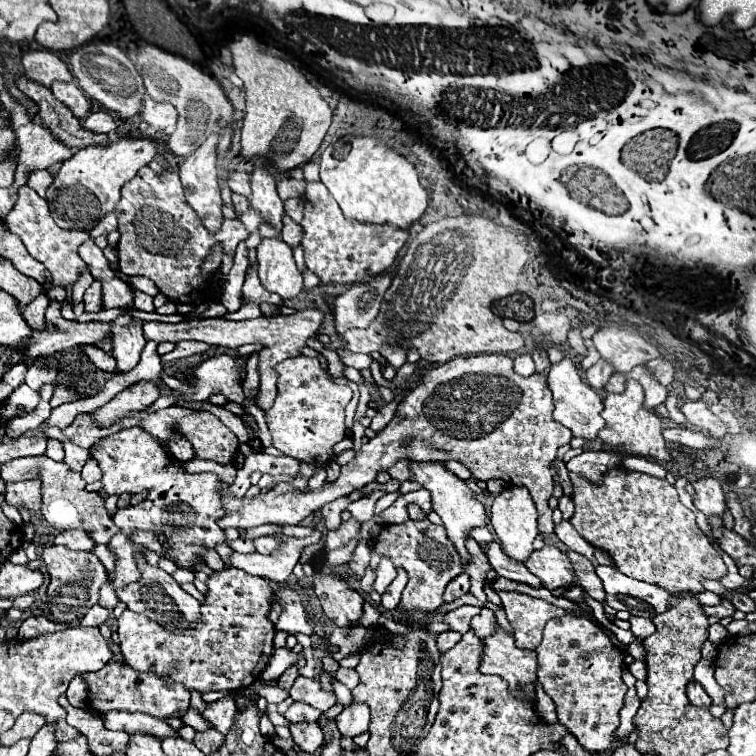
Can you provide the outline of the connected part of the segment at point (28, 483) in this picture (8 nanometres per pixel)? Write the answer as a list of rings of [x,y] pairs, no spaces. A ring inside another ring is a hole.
[[[35,478],[35,480],[23,480],[23,482],[7,482],[5,500],[7,500],[7,504],[15,506],[17,510],[25,508],[25,510],[29,510],[31,516],[37,516],[39,520],[43,520],[43,516],[41,516],[41,480],[39,478]]]

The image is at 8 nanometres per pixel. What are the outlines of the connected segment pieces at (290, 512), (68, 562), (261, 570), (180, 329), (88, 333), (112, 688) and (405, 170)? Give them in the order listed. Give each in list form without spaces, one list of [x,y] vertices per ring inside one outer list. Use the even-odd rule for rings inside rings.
[[[475,354],[475,356],[457,356],[445,364],[433,366],[433,368],[419,368],[419,382],[415,388],[405,390],[403,400],[397,406],[397,412],[393,416],[393,420],[367,444],[363,444],[361,452],[355,454],[355,458],[341,466],[341,476],[333,482],[325,482],[321,488],[307,488],[307,490],[297,490],[297,488],[289,488],[287,482],[277,482],[277,486],[273,490],[269,490],[267,494],[259,494],[259,498],[237,498],[228,491],[229,484],[233,482],[236,476],[237,468],[233,464],[229,466],[221,466],[217,462],[211,460],[199,460],[199,458],[191,458],[187,462],[179,462],[181,468],[185,472],[217,472],[219,479],[225,482],[225,486],[221,488],[221,496],[223,497],[223,505],[225,510],[229,508],[231,514],[227,514],[225,518],[221,518],[221,526],[225,528],[241,528],[247,530],[251,526],[259,526],[259,524],[299,524],[303,518],[307,518],[309,514],[313,514],[315,510],[319,510],[323,504],[333,502],[339,496],[349,496],[353,490],[359,490],[361,486],[373,482],[377,478],[377,474],[381,470],[391,468],[397,460],[415,460],[415,462],[445,462],[445,460],[459,460],[463,462],[469,470],[471,476],[475,480],[491,480],[491,478],[501,478],[509,484],[515,486],[525,486],[531,496],[533,502],[537,506],[539,512],[539,530],[543,534],[553,534],[553,520],[551,514],[553,510],[549,508],[549,498],[553,496],[553,474],[549,470],[557,448],[563,444],[569,444],[569,440],[573,438],[571,430],[565,428],[563,424],[559,424],[553,418],[553,400],[551,400],[551,390],[547,386],[547,380],[543,374],[533,374],[529,378],[517,376],[517,372],[513,370],[513,360],[507,354]],[[411,438],[409,444],[405,444],[405,440]]]
[[[45,546],[41,552],[41,560],[49,572],[49,586],[47,586],[47,602],[51,616],[57,622],[71,624],[73,620],[81,620],[85,612],[97,604],[99,588],[107,578],[105,566],[93,556],[91,552],[73,552],[65,546]]]
[[[315,530],[307,538],[285,538],[281,546],[269,556],[263,556],[259,552],[253,552],[253,554],[235,552],[231,556],[231,564],[249,574],[263,576],[271,582],[285,582],[291,576],[293,566],[299,562],[303,548],[309,544],[315,544],[319,538],[321,538],[319,530]]]
[[[309,308],[295,314],[277,314],[277,316],[259,316],[255,320],[232,321],[223,318],[189,318],[177,324],[169,322],[141,322],[143,334],[147,340],[153,342],[179,342],[179,340],[201,340],[205,344],[215,344],[230,349],[237,349],[245,344],[262,344],[261,360],[259,360],[259,374],[261,374],[261,386],[257,396],[257,406],[261,410],[269,410],[269,406],[275,402],[277,396],[277,372],[275,366],[283,362],[285,358],[299,356],[305,348],[307,340],[317,332],[319,324],[323,320],[323,312]],[[267,345],[267,346],[266,346]]]
[[[57,302],[49,304],[45,314],[49,318],[49,330],[33,332],[33,342],[29,342],[29,354],[53,354],[73,348],[77,344],[99,344],[111,340],[113,322],[71,322],[65,320],[57,308]]]
[[[119,662],[105,664],[97,672],[85,672],[83,680],[89,686],[87,706],[97,714],[107,714],[111,710],[125,710],[125,712],[143,712],[153,718],[167,720],[167,718],[179,718],[189,710],[191,692],[185,690],[185,686],[173,682],[161,682],[161,678],[157,678],[155,674],[137,672],[129,666],[121,666]]]
[[[369,136],[353,138],[351,150],[345,156],[339,154],[335,144],[329,144],[321,154],[321,182],[337,200],[343,214],[357,222],[391,224],[405,230],[427,208],[427,192],[419,184],[415,166],[393,148]]]

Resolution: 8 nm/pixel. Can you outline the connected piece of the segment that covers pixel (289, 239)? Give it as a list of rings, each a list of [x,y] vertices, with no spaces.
[[[289,216],[283,218],[283,230],[281,230],[281,240],[289,244],[291,248],[297,248],[301,242],[301,226],[293,224]]]

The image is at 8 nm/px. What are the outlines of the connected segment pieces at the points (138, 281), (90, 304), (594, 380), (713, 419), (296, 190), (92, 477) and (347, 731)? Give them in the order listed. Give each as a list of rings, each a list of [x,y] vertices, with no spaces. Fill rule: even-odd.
[[[117,270],[115,274],[121,276],[121,278],[125,278],[135,290],[141,290],[141,292],[145,292],[145,294],[149,294],[149,296],[157,296],[157,294],[159,294],[157,286],[155,286],[147,276],[129,276],[129,274],[123,274],[121,270]]]
[[[95,280],[89,288],[87,288],[87,292],[85,292],[85,300],[83,300],[83,304],[85,304],[85,312],[101,312],[103,310],[103,300],[101,300],[101,284]]]
[[[599,360],[595,366],[591,366],[591,368],[587,370],[587,382],[589,382],[589,386],[593,386],[595,390],[603,390],[605,384],[609,382],[611,374],[613,374],[613,368],[611,368],[605,360]]]
[[[697,400],[697,402],[687,402],[687,404],[681,406],[681,410],[683,410],[683,414],[687,416],[687,420],[689,420],[693,426],[697,426],[697,428],[701,428],[701,430],[707,430],[707,432],[713,432],[711,436],[723,438],[723,436],[727,434],[725,424],[719,422],[717,416],[709,412],[709,408],[707,408],[705,402],[701,402],[701,400]]]
[[[281,178],[277,182],[277,190],[279,190],[279,196],[287,200],[291,196],[301,196],[301,192],[305,190],[305,182],[299,182],[295,178]]]
[[[87,460],[83,478],[85,478],[85,482],[87,482],[87,484],[91,484],[91,482],[95,482],[95,480],[101,480],[101,468],[95,460]]]
[[[353,702],[349,708],[345,708],[337,716],[337,728],[339,728],[341,736],[355,738],[355,736],[367,732],[367,726],[369,726],[369,708],[365,704]]]

